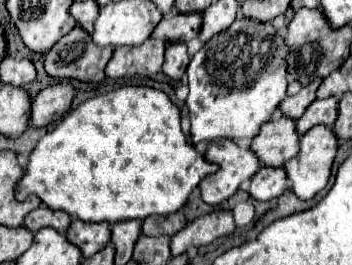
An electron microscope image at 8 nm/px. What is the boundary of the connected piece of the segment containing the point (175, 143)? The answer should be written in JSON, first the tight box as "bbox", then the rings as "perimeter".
{"bbox":[16,86,216,224],"perimeter":[[[122,86],[122,88],[116,88],[112,92],[94,96],[90,100],[82,102],[78,108],[70,110],[52,132],[46,132],[40,138],[40,142],[36,144],[36,148],[30,156],[30,162],[26,164],[26,174],[22,176],[22,180],[16,186],[16,198],[20,200],[20,198],[28,198],[30,194],[36,194],[42,200],[42,204],[46,204],[48,208],[66,210],[70,216],[80,218],[84,222],[110,222],[112,224],[112,222],[120,222],[120,220],[144,220],[146,216],[152,216],[152,214],[162,214],[162,216],[172,214],[188,202],[190,192],[200,184],[200,180],[204,176],[216,172],[216,164],[206,162],[204,154],[200,154],[194,148],[194,144],[188,142],[188,136],[180,128],[180,120],[182,120],[182,116],[180,116],[178,106],[162,90],[154,90],[154,88],[146,88],[146,86]]]}

